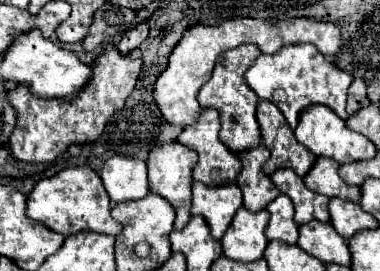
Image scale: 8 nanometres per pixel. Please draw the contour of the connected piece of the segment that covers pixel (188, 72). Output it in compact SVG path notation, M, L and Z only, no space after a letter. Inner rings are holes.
M235 18L235 20L225 20L219 26L203 26L195 24L185 30L183 38L179 44L173 48L169 56L167 68L159 74L159 78L153 84L155 90L155 104L163 112L163 118L169 124L175 126L189 126L197 120L201 106L197 102L197 92L199 88L211 78L215 60L219 54L225 50L237 48L241 44L255 44L259 46L261 52L265 54L275 54L277 48L285 44L299 44L299 42L309 42L313 44L321 54L325 56L335 56L341 50L341 34L339 28L331 22L317 22L311 18L293 18L285 22L271 24L267 20L255 20L255 18Z

